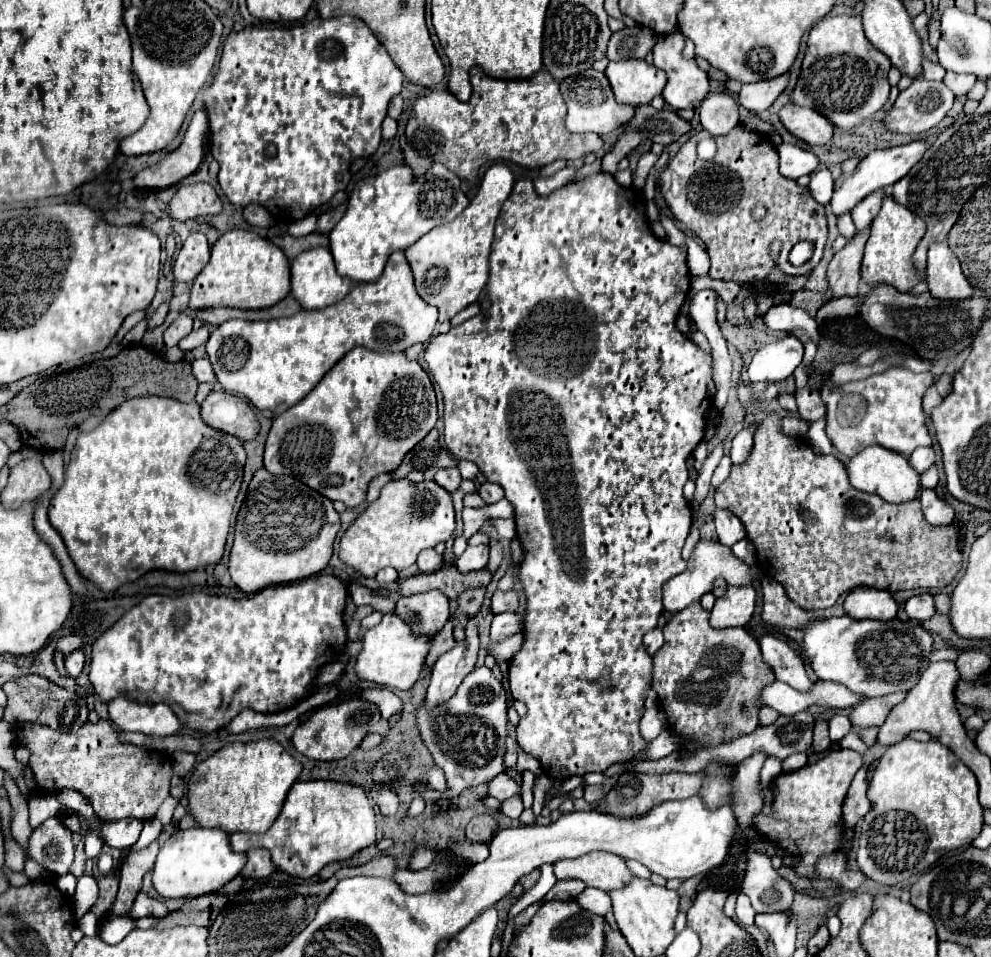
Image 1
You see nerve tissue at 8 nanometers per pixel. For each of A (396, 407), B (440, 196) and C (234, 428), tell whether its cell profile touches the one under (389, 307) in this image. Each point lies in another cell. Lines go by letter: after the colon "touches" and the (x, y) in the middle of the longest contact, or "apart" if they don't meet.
A: touches (334, 365)
B: touches (382, 269)
C: touches (242, 397)

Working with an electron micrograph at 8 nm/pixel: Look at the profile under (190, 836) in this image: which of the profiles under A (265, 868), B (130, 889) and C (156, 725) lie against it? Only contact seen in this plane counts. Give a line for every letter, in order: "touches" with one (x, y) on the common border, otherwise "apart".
A: touches (246, 862)
B: touches (156, 856)
C: apart

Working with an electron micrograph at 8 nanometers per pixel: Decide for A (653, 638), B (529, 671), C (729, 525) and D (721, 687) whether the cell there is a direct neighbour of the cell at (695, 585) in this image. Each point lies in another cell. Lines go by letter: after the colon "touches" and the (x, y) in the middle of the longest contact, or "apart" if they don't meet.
A: apart
B: touches (669, 580)
C: touches (722, 543)
D: touches (687, 606)

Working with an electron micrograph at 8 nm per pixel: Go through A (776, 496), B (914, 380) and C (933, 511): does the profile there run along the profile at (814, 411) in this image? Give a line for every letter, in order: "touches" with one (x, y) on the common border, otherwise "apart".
A: apart
B: touches (823, 403)
C: apart

